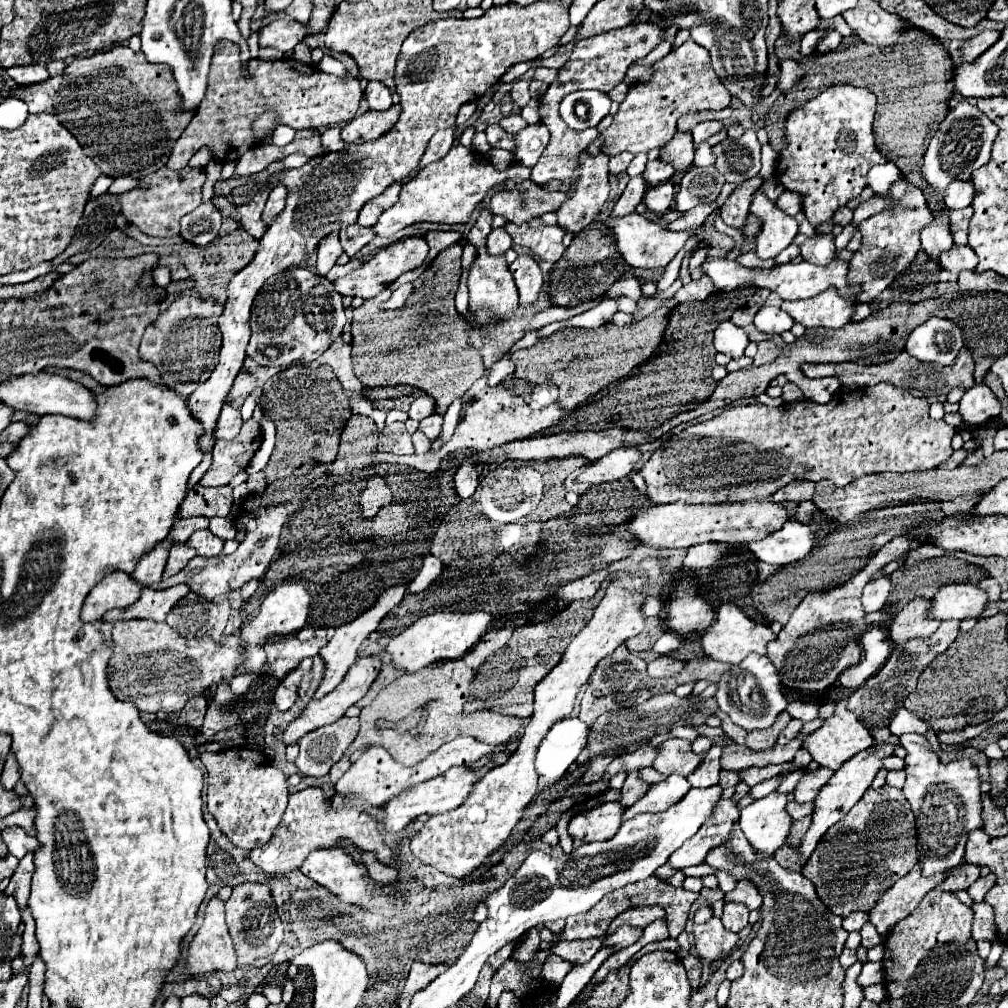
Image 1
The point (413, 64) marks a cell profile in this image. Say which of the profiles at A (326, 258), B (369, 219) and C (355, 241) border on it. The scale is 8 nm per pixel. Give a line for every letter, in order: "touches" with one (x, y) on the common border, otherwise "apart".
A: touches (323, 237)
B: touches (376, 197)
C: touches (348, 226)

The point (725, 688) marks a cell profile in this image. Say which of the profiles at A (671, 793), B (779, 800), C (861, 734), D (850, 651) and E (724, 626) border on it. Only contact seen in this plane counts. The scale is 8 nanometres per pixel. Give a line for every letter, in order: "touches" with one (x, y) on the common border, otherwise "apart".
A: apart
B: apart
C: apart
D: touches (775, 670)
E: touches (748, 656)

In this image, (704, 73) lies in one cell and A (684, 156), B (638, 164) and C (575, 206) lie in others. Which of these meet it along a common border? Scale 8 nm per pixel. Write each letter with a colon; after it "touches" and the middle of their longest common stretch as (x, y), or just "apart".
A: touches (669, 141)
B: touches (633, 158)
C: touches (608, 160)

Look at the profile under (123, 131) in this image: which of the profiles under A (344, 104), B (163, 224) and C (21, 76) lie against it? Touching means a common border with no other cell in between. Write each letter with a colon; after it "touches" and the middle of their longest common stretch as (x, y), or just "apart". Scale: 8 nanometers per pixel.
A: touches (179, 137)
B: touches (153, 172)
C: touches (35, 82)

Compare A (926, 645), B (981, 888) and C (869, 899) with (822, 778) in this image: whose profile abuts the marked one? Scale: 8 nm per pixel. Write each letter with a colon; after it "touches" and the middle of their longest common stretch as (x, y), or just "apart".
A: apart
B: apart
C: apart

